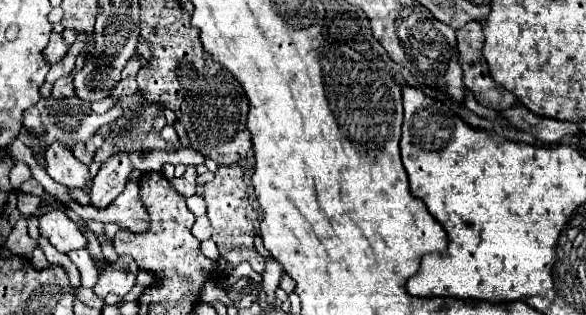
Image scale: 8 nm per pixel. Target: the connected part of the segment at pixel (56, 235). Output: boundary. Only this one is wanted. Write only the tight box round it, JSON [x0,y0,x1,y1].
[40,209,86,253]

